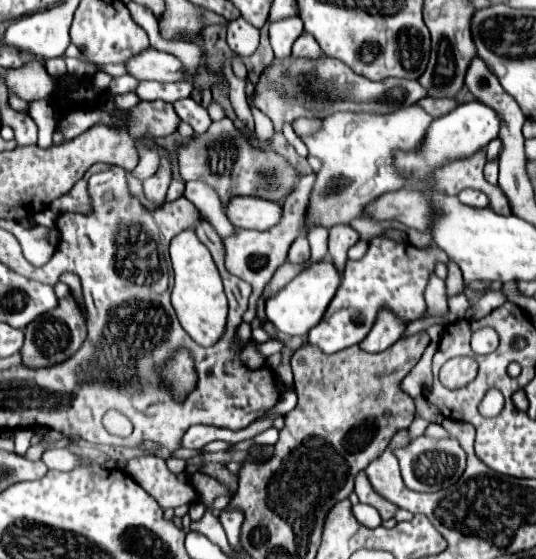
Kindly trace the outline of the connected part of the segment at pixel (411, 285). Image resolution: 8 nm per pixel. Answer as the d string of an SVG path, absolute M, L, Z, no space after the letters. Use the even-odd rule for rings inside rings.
M374 238L362 260L348 260L340 288L332 298L324 318L308 332L308 342L326 354L334 354L348 346L360 344L370 332L380 306L390 306L404 320L422 318L428 310L424 302L424 288L438 260L448 262L448 256L438 246L426 252L414 248L408 242Z

